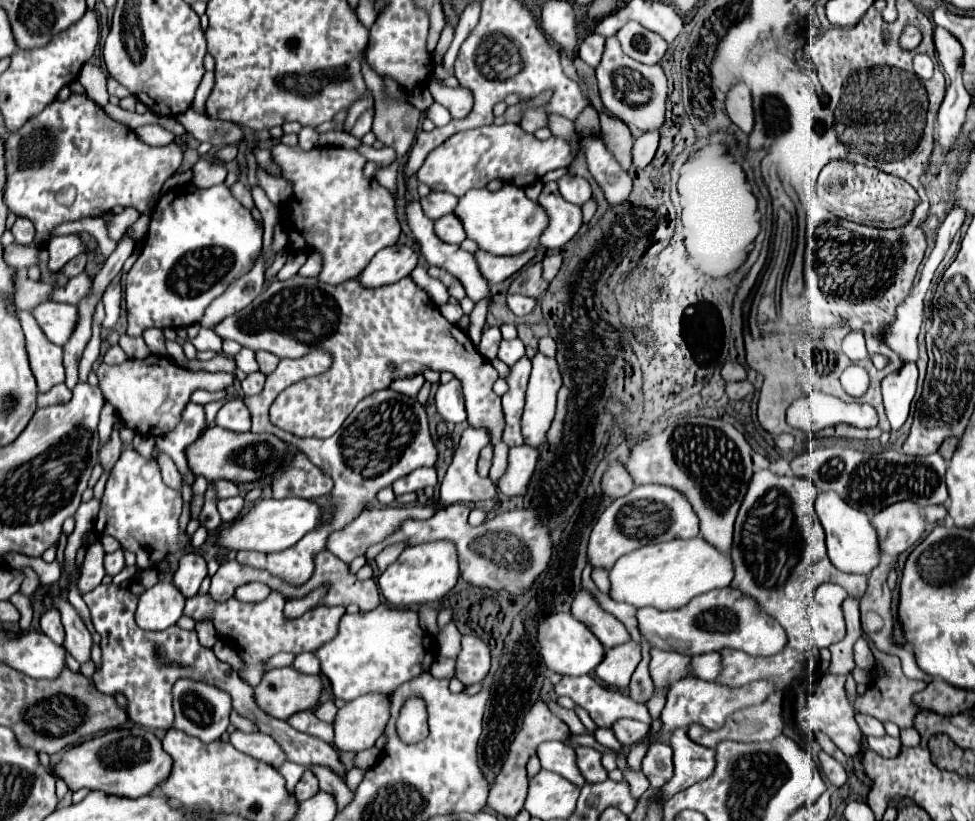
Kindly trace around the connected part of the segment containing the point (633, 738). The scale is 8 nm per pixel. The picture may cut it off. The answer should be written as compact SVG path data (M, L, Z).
M618 719L616 723L614 723L614 733L616 733L616 737L618 737L618 741L622 743L622 745L634 745L634 743L638 743L646 733L648 733L648 725L646 723L640 723L640 721L634 721L634 719Z

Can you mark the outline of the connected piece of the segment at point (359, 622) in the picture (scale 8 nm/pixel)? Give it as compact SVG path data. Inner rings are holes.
M378 605L374 611L358 611L344 615L338 635L316 651L322 673L330 679L334 697L352 701L370 691L394 693L398 685L428 671L434 663L434 641L418 625L416 611L400 611Z

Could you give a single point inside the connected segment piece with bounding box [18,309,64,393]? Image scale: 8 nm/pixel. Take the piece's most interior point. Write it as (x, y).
(45, 358)

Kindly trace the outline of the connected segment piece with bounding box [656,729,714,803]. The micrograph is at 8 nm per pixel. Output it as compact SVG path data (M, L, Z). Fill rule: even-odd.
M676 729L672 733L670 747L674 749L674 777L656 793L658 803L714 773L714 749L690 741L686 729Z

